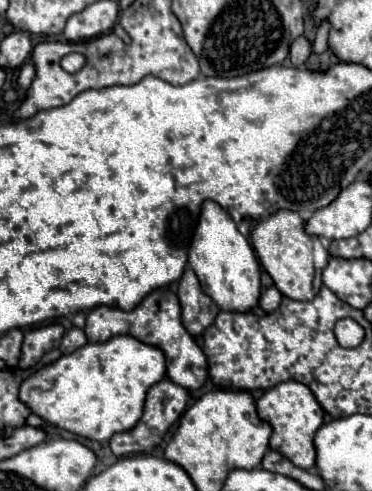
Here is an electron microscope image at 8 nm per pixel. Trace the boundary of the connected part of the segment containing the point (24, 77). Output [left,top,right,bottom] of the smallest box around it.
[18,62,34,88]

